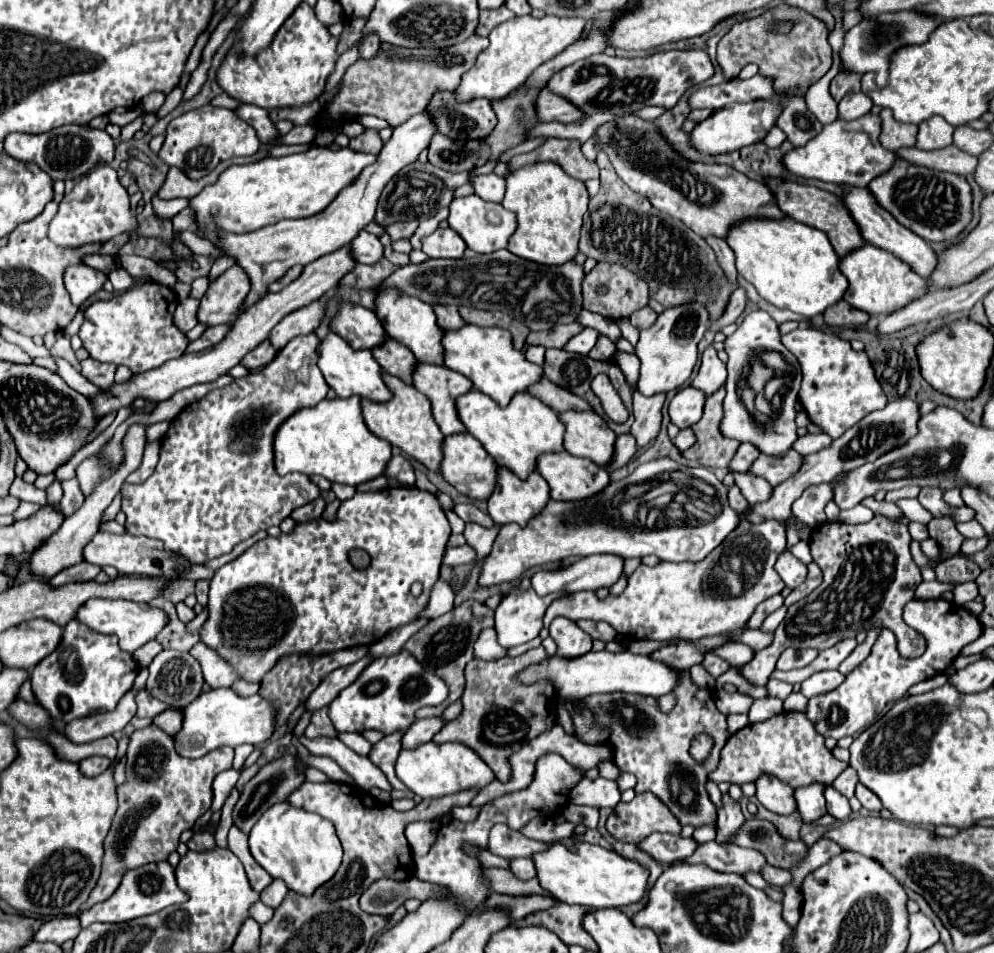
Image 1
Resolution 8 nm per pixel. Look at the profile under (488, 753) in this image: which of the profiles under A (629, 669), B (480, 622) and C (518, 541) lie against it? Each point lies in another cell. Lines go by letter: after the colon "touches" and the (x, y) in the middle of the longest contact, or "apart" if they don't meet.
A: touches (537, 680)
B: touches (464, 676)
C: apart

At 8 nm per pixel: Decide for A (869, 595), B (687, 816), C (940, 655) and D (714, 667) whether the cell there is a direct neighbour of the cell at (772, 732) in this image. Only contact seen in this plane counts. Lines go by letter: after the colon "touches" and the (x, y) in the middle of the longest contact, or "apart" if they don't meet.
A: apart
B: touches (720, 758)
C: touches (814, 725)
D: apart

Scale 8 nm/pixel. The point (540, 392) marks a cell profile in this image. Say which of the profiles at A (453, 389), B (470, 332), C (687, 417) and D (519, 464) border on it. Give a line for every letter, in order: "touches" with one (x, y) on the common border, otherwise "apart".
A: apart
B: touches (535, 382)
C: apart
D: touches (542, 401)

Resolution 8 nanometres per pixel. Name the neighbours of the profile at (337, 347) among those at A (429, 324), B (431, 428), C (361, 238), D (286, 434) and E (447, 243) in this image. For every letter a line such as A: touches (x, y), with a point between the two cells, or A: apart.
A: apart
B: touches (386, 386)
C: apart
D: touches (349, 397)
E: apart

